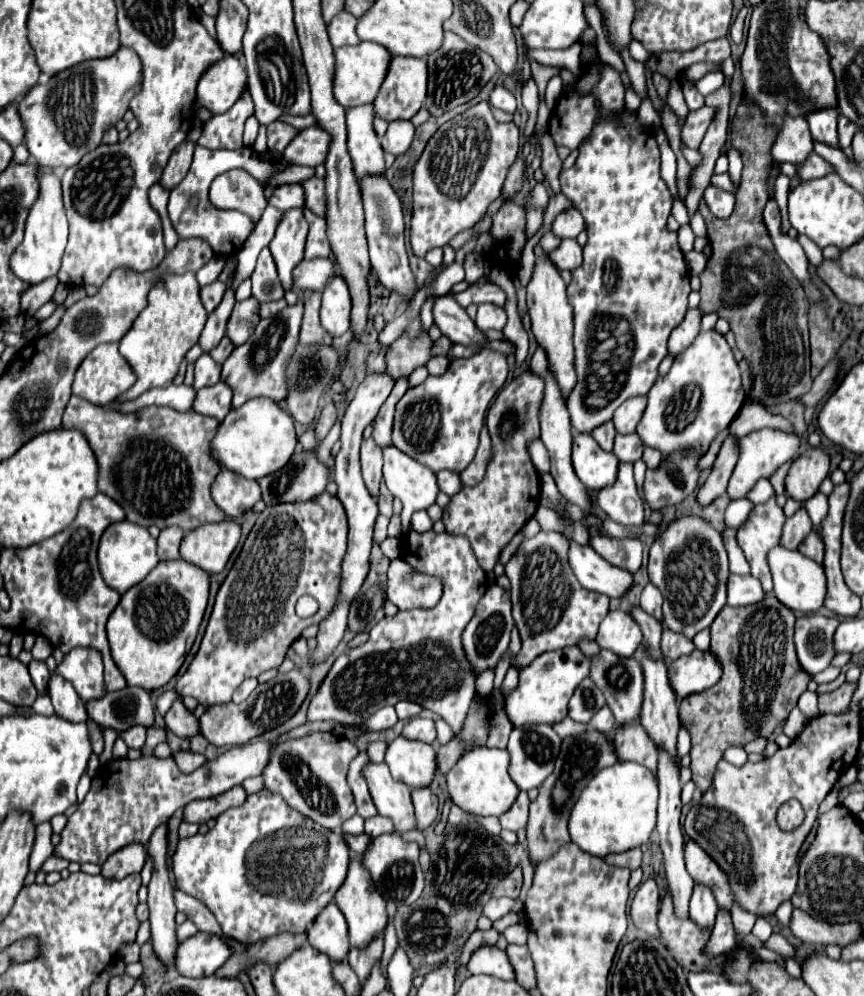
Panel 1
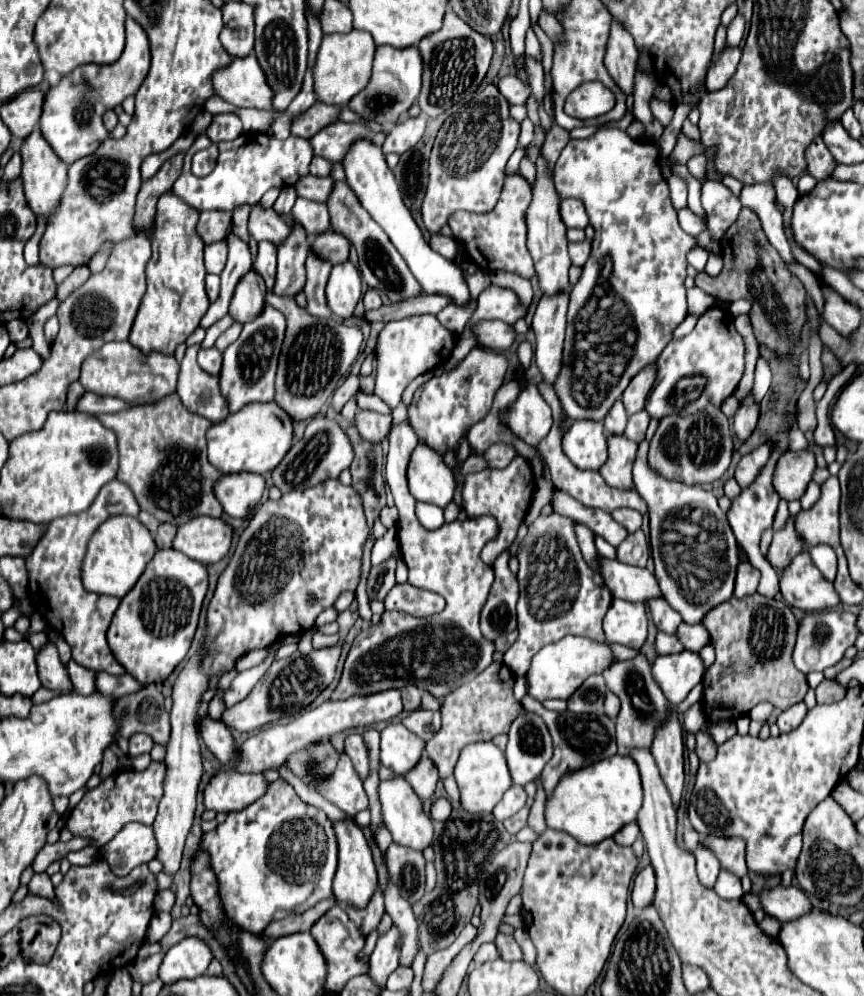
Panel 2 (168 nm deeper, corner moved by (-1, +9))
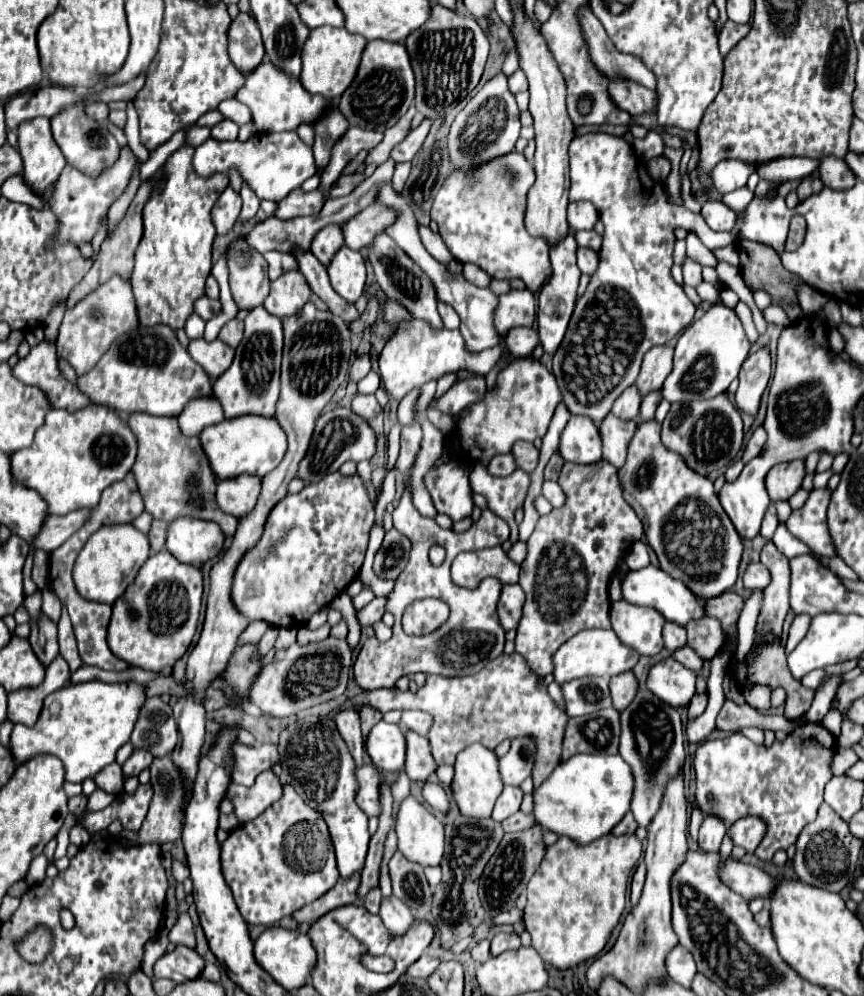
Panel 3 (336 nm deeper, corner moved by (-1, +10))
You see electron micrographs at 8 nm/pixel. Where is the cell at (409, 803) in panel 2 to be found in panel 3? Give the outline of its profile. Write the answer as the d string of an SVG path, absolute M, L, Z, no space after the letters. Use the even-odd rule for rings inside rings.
M405 797L397 811L395 833L399 851L423 867L439 865L443 857L443 825L441 821L413 797Z

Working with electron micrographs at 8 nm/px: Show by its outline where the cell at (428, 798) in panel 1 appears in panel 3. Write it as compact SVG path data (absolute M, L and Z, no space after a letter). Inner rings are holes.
M409 731L405 735L407 735L405 771L411 781L427 781L427 777L437 771L437 763L433 761L429 741L427 741L427 737L421 737L421 735L409 733Z

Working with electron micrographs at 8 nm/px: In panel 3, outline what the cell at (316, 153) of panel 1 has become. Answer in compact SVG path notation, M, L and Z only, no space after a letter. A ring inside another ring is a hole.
M349 127L347 133L335 141L333 149L331 149L331 159L329 165L325 167L325 173L321 175L321 185L319 189L327 195L327 191L331 189L333 181L341 175L341 171L345 169L345 165L361 151L361 149L373 149L379 141L383 139L383 133L379 131L367 131L367 129L357 129L357 127Z

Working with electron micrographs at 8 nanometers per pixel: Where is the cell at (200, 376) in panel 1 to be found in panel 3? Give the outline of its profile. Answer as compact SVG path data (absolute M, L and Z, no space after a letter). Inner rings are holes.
M195 339L189 343L189 355L209 373L209 379L215 381L221 373L225 373L233 361L233 349L221 341L205 343L203 339Z

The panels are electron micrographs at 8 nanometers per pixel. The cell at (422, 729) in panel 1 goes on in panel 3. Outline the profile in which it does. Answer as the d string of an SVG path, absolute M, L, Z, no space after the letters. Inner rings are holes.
M403 711L401 721L399 721L399 725L403 729L415 731L419 735L427 735L431 729L431 723L433 723L433 717L429 713L423 713L423 711Z

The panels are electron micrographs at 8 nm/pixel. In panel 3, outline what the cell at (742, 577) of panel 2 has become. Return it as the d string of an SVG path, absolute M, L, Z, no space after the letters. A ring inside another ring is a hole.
M753 563L747 567L745 575L743 575L743 585L745 589L765 589L769 585L769 571L765 569L765 565L761 563Z

